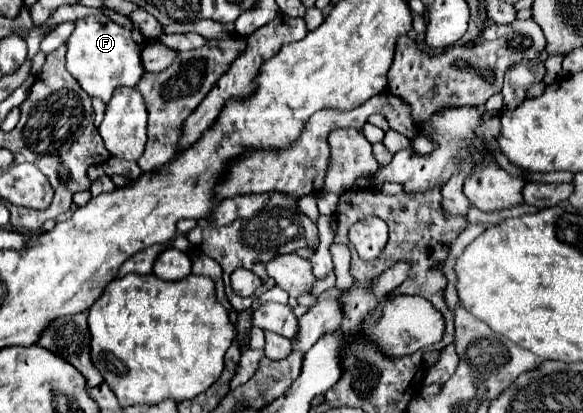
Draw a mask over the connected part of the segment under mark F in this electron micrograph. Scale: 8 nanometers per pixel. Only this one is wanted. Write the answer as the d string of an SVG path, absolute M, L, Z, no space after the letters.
M84 16L74 22L74 32L68 38L66 68L90 96L110 102L116 86L136 86L142 78L142 46L146 46L146 38L138 28L126 30L106 16Z

